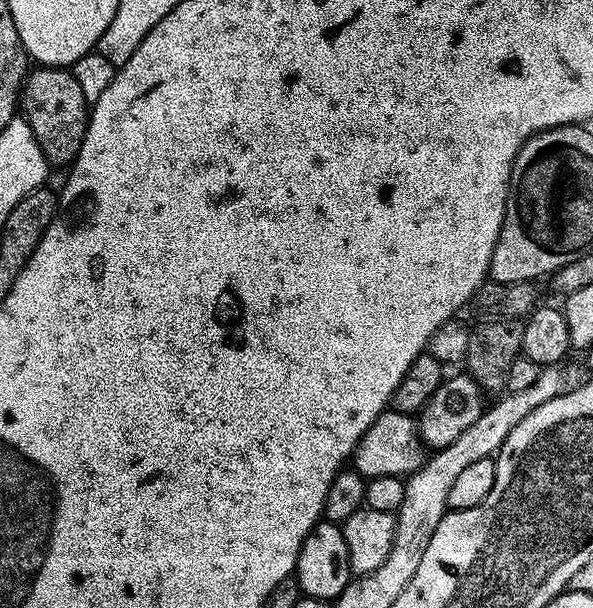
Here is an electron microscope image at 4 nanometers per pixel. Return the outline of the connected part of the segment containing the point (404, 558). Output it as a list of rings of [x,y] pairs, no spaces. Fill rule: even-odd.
[[[560,366],[542,367],[539,370],[535,384],[529,385],[526,389],[521,389],[518,393],[508,392],[497,403],[491,404],[483,411],[481,417],[477,419],[457,437],[452,445],[436,450],[419,467],[414,474],[406,478],[403,501],[395,512],[396,523],[393,541],[393,549],[389,551],[383,565],[376,569],[377,585],[409,585],[414,573],[421,565],[421,560],[429,547],[430,538],[436,532],[443,518],[439,516],[439,499],[448,503],[450,486],[454,479],[468,465],[473,462],[494,456],[505,437],[509,435],[533,411],[538,405],[543,405],[545,401],[552,400],[553,397],[562,394],[565,384],[561,375]]]

